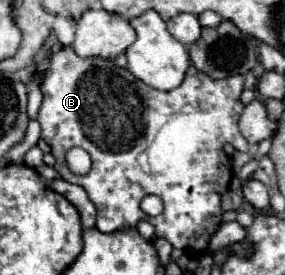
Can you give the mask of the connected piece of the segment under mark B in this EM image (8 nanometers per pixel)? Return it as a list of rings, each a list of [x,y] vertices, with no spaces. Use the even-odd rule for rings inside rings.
[[[63,47],[59,53],[51,57],[51,65],[45,71],[41,93],[43,103],[39,109],[39,125],[41,125],[41,137],[51,147],[51,153],[55,157],[55,171],[69,183],[81,185],[91,203],[95,203],[97,209],[97,223],[95,227],[103,233],[111,231],[123,231],[123,227],[135,229],[139,221],[149,221],[155,227],[153,239],[167,239],[173,247],[183,249],[191,255],[201,255],[207,251],[211,237],[221,225],[221,195],[229,189],[231,183],[231,165],[229,157],[225,155],[223,147],[231,143],[237,151],[249,151],[249,143],[241,135],[237,123],[243,111],[243,103],[239,101],[239,95],[243,91],[245,79],[241,75],[231,75],[227,79],[213,81],[207,75],[203,75],[193,65],[187,69],[187,75],[183,83],[171,91],[157,91],[133,77],[127,69],[117,67],[109,59],[99,57],[79,57],[71,47]],[[151,113],[165,113],[167,117],[173,115],[169,121],[169,127],[159,125],[159,131],[163,129],[163,153],[159,159],[155,159],[149,153],[151,143],[155,137],[145,137],[151,129]],[[71,147],[85,149],[91,159],[91,171],[87,175],[75,175],[69,171],[65,163],[65,153]],[[145,195],[157,195],[161,197],[165,211],[159,217],[149,217],[139,209],[139,203]]]

